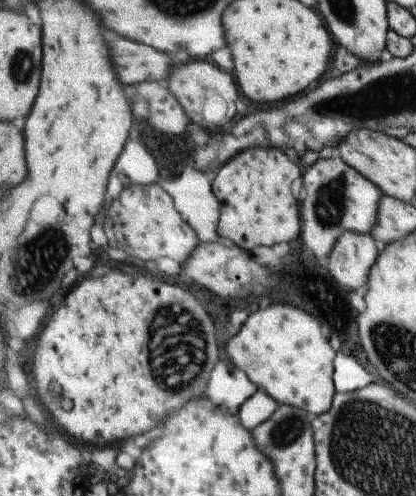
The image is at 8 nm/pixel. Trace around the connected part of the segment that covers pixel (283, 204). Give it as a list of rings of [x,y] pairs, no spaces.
[[[258,148],[238,154],[238,158],[230,160],[218,171],[214,180],[213,191],[222,208],[219,233],[247,251],[256,246],[276,246],[280,242],[296,240],[303,228],[292,184],[300,176],[298,164],[294,164],[280,148]]]

